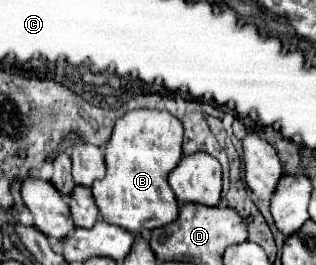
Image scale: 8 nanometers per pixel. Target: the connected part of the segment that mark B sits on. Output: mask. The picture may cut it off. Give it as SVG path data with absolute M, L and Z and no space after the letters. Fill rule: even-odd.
M135 109L117 119L105 149L107 175L91 187L103 221L131 233L147 233L177 219L179 203L167 185L167 175L181 159L181 141L183 125L167 111Z

